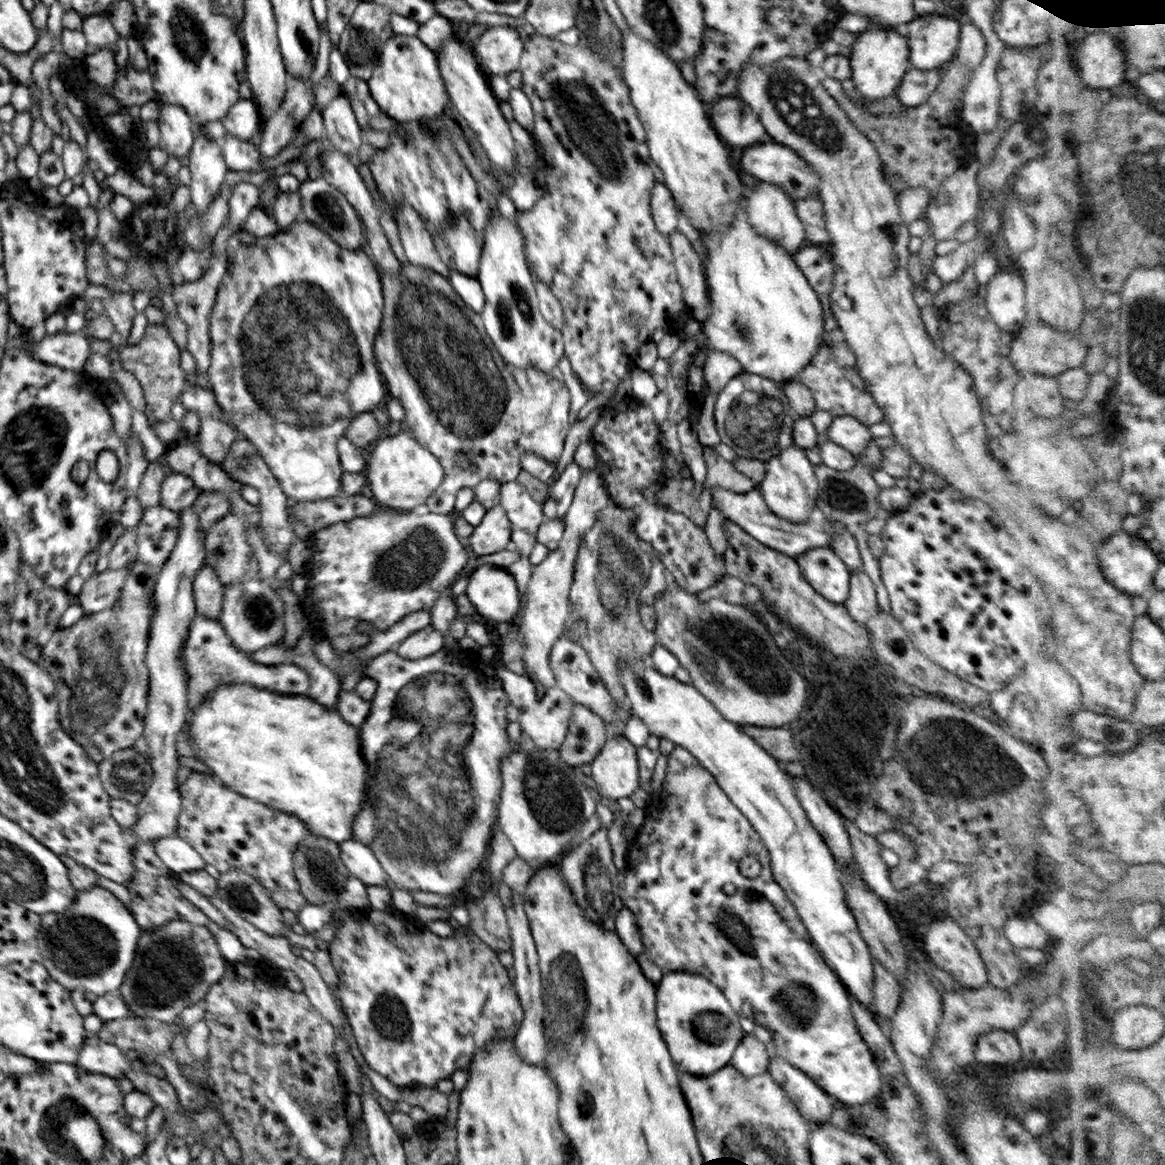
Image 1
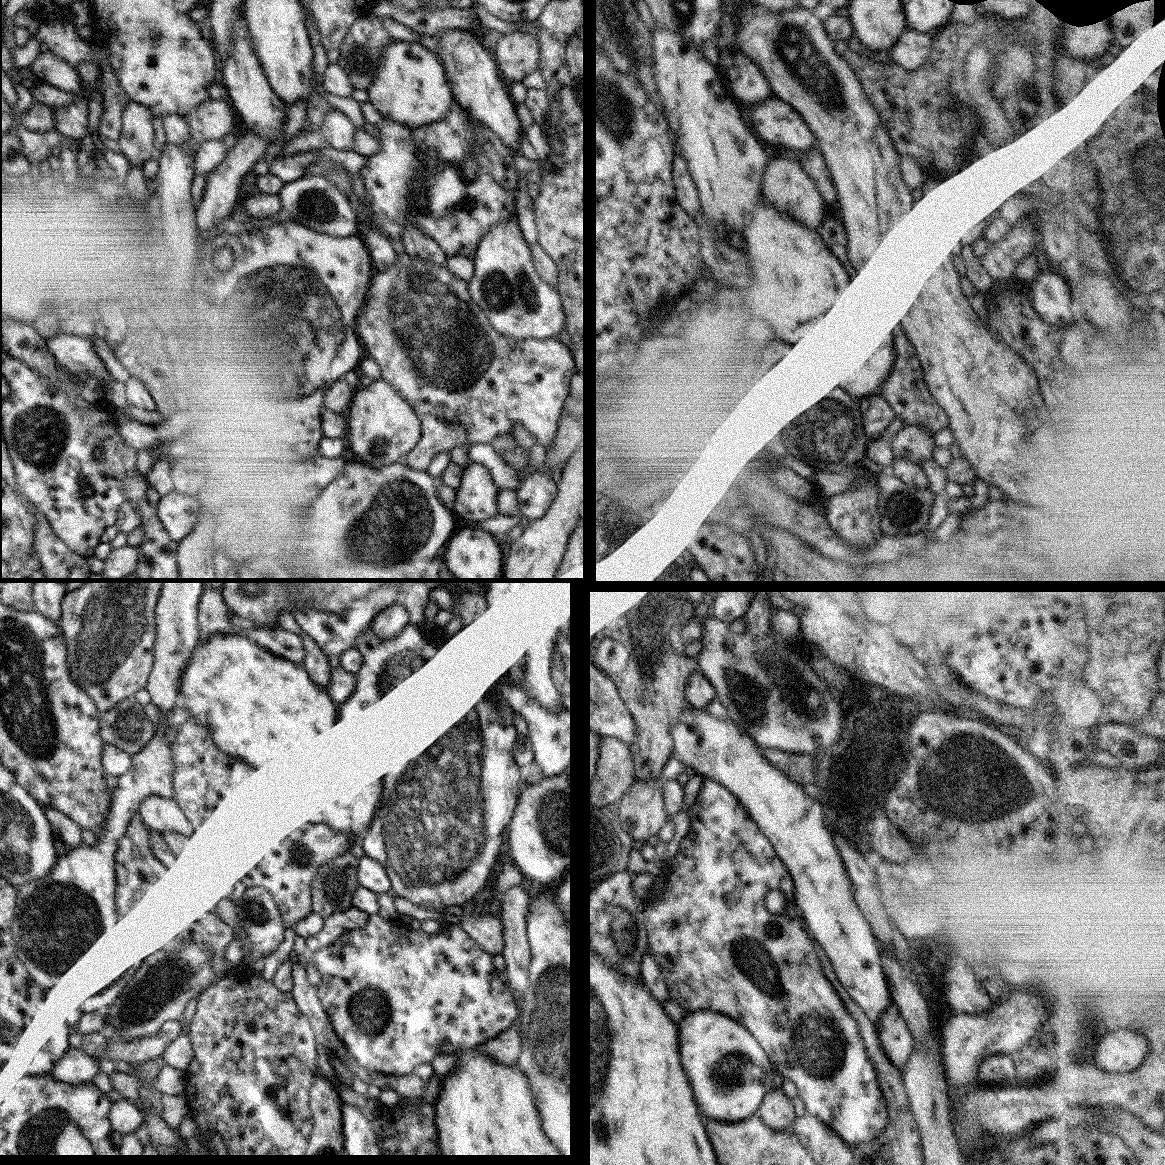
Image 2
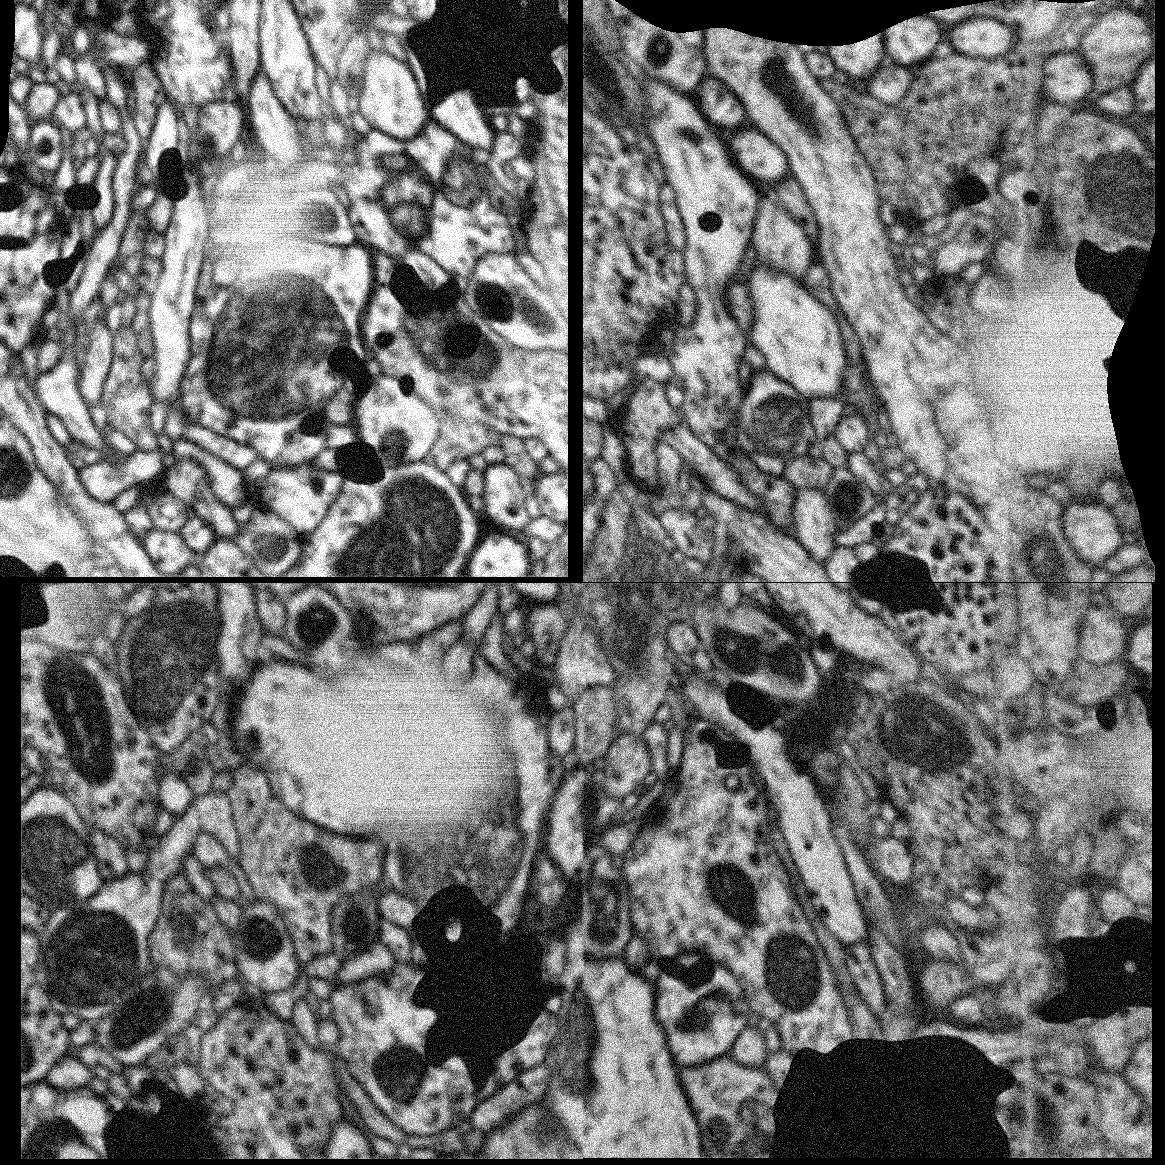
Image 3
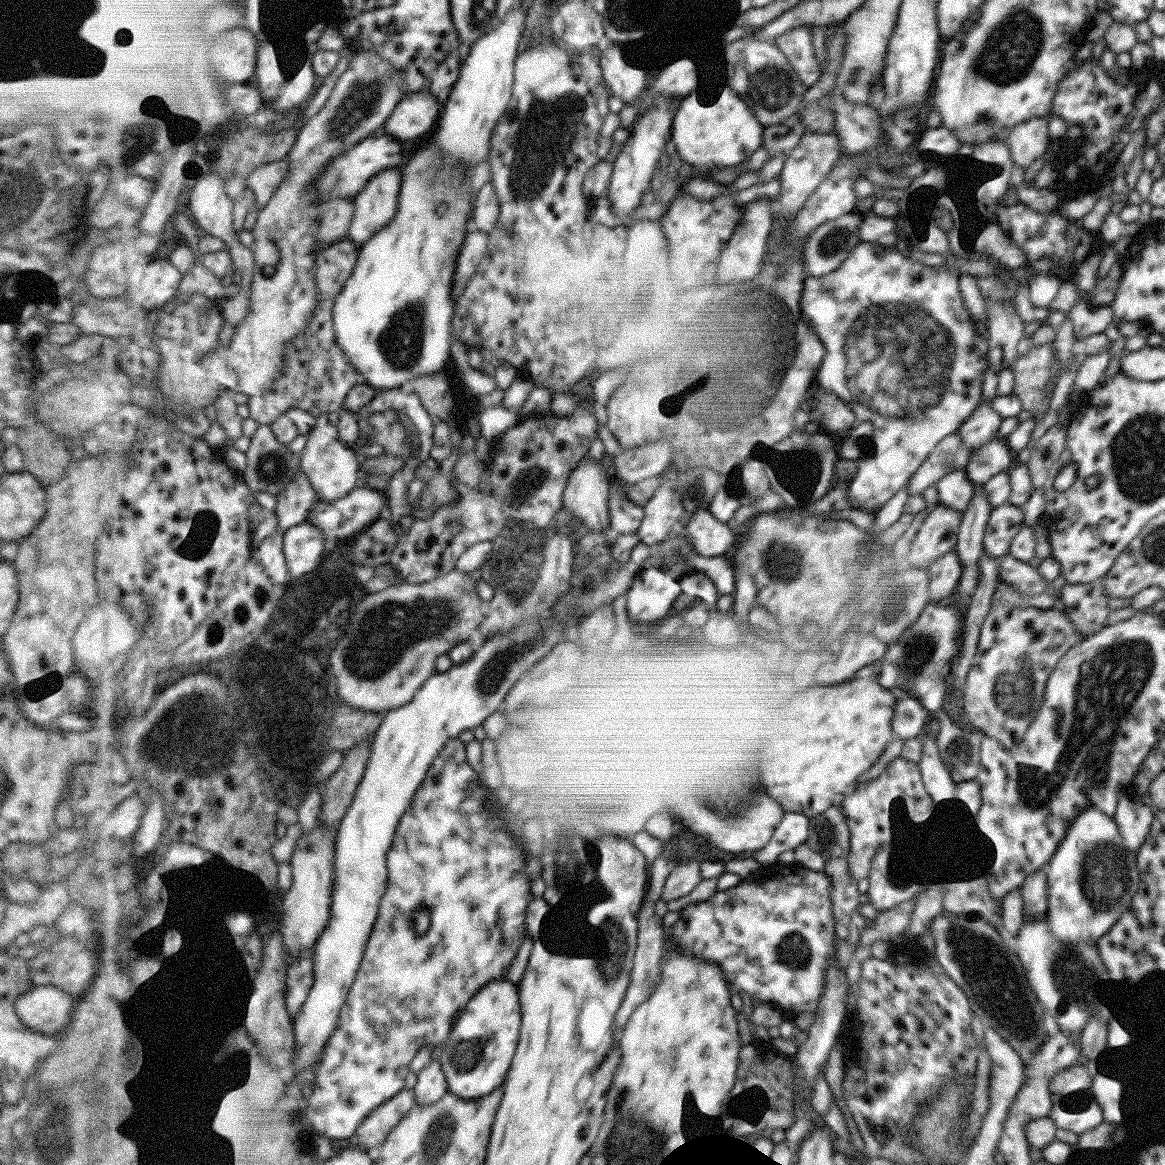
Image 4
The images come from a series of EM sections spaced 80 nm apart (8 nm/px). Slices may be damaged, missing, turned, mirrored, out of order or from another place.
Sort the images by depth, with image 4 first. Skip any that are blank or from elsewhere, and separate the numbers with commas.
4, 1, 2, 3

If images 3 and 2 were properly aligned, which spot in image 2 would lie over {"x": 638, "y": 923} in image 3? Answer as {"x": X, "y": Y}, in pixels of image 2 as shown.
{"x": 655, "y": 966}

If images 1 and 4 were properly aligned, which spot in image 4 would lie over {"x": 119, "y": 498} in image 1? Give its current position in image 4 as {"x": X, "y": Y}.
{"x": 1046, "y": 504}

